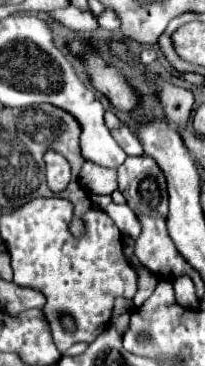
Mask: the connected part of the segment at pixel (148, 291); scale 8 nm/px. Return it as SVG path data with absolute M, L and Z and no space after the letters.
M146 267L136 269L136 275L138 275L138 291L136 291L132 301L134 301L136 307L140 307L154 293L154 287L158 285L158 277Z

